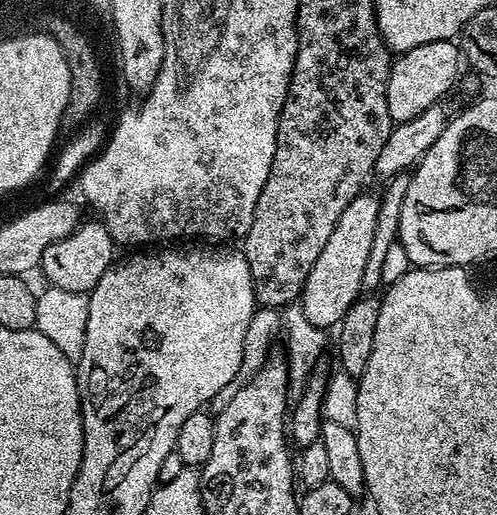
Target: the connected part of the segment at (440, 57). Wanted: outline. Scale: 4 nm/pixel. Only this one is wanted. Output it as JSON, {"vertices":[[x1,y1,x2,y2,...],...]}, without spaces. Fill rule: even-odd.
{"vertices":[[428,41,424,45,416,45,416,49,401,52,390,64,390,76,386,86,388,97,388,113,395,124,412,121,412,117,420,117,424,109,443,102,460,79,460,48,457,42]]}

